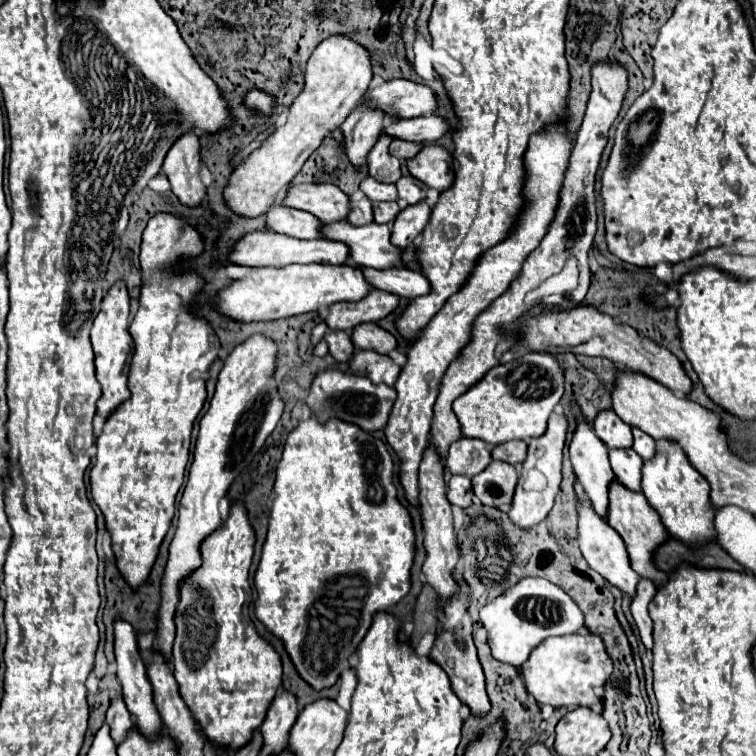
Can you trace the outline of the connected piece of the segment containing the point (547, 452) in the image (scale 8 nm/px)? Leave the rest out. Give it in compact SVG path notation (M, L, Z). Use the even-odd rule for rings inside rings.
M552 414L548 420L546 432L540 438L534 438L528 442L528 458L524 460L524 468L518 478L518 486L516 486L516 494L514 494L514 502L512 502L512 510L508 512L514 526L532 528L532 526L540 524L552 510L554 498L558 494L558 486L562 480L560 464L562 464L562 448L564 448L564 440L566 440L566 430L568 430L566 416Z

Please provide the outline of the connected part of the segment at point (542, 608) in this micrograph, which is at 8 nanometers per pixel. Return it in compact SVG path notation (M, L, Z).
M524 578L510 586L480 610L480 620L488 632L492 656L516 668L520 668L528 660L528 654L548 636L576 634L584 628L584 614L578 604L558 584L546 578Z

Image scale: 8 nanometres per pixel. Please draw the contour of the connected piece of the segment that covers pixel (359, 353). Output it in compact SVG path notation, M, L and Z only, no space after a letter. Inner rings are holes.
M356 350L348 366L356 376L366 376L370 378L370 382L376 382L376 384L384 382L388 386L394 386L402 370L400 366L394 364L390 356L378 354L374 350Z

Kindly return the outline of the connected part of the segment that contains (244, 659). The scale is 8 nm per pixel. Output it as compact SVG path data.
M236 500L230 504L226 522L208 538L204 538L204 544L200 544L202 566L196 568L194 574L188 574L184 582L180 582L180 600L174 614L176 640L172 646L172 670L180 686L180 696L192 710L192 716L204 734L218 746L230 746L232 750L244 746L244 742L252 738L252 732L260 728L266 710L282 682L280 656L274 646L258 634L250 618L252 588L248 582L248 572L252 566L254 544L256 534L248 520L248 510L242 500Z

